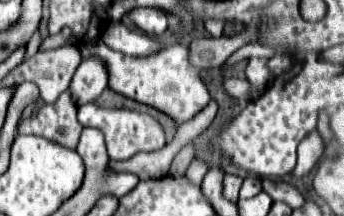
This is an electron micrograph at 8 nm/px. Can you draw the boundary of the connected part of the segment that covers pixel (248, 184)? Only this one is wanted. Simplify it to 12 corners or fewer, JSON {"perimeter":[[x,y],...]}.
{"perimeter":[[251,175],[243,181],[239,199],[261,193],[261,179]]}

